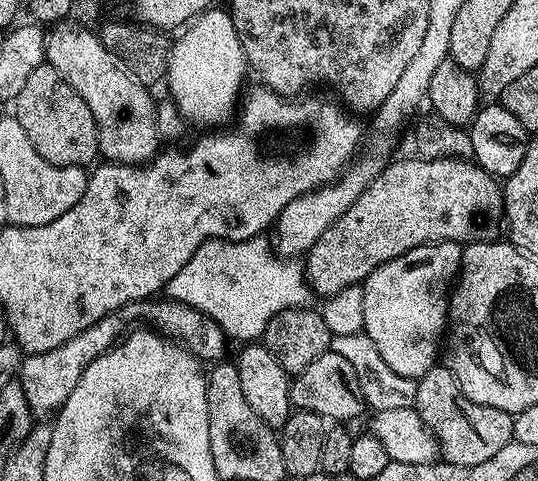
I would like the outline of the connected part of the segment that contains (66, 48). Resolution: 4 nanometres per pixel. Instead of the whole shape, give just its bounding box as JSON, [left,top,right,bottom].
[46,23,161,165]

